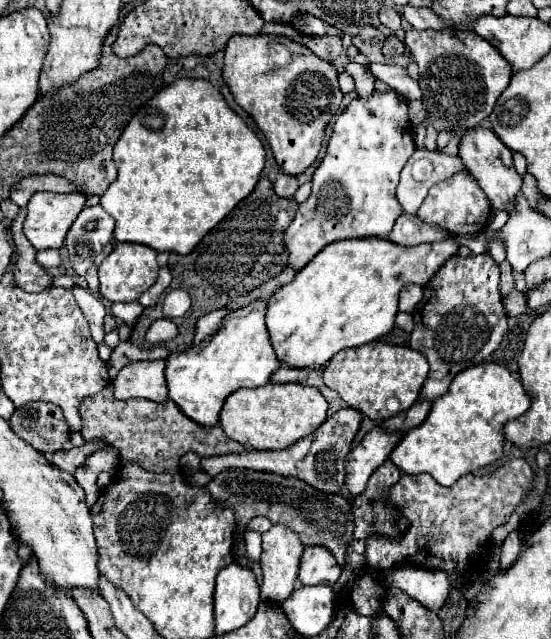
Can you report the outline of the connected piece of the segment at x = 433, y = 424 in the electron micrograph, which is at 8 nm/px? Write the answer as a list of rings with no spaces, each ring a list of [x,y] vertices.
[[[482,363],[476,367],[468,367],[456,375],[448,393],[442,395],[440,399],[436,399],[436,403],[432,403],[432,409],[430,409],[426,421],[402,435],[400,443],[390,453],[390,461],[396,467],[400,467],[400,471],[404,471],[404,473],[412,473],[412,475],[430,473],[440,485],[452,487],[462,475],[472,473],[480,467],[486,467],[502,457],[504,423],[524,415],[528,407],[530,407],[530,399],[524,391],[522,383],[518,379],[514,379],[506,367],[500,367],[496,363]]]

